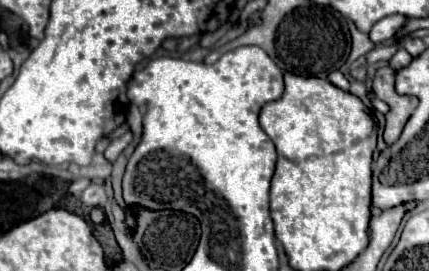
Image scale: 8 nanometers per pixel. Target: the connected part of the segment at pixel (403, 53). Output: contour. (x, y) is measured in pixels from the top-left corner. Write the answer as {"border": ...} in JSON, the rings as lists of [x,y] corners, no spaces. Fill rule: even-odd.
{"border":[[[401,46],[399,50],[397,50],[397,54],[391,58],[391,68],[393,70],[401,70],[401,68],[405,68],[405,66],[409,66],[411,64],[411,54]]]}

